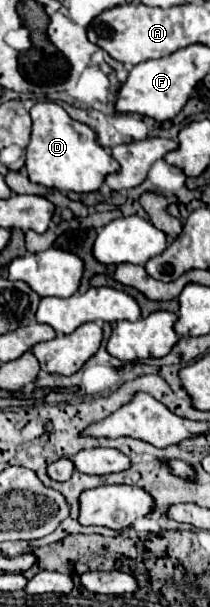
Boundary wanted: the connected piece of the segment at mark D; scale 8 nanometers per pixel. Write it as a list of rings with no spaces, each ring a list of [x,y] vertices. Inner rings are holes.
[[[51,101],[35,103],[31,107],[31,119],[33,133],[31,143],[27,147],[25,167],[33,183],[53,187],[59,191],[91,193],[99,191],[107,175],[117,173],[119,163],[97,143],[95,133],[87,125],[73,121],[61,105]]]

